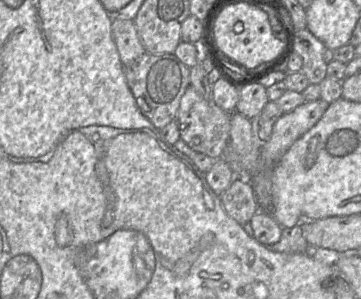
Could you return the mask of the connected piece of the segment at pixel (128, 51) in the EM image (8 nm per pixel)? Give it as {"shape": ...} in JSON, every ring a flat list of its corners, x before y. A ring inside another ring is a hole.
{"shape":[[112,16,112,35,123,66,132,63,145,53,133,20]]}

